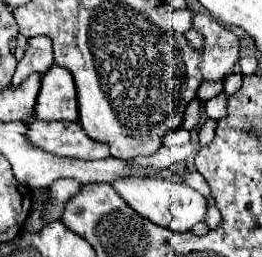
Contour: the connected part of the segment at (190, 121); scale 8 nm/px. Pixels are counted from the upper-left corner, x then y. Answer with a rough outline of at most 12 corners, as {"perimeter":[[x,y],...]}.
{"perimeter":[[198,99],[190,101],[184,111],[182,127],[192,131],[200,121]]}

